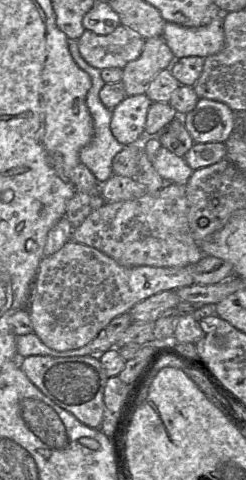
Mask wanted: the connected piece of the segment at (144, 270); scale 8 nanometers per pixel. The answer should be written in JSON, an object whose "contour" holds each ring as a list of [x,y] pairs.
{"contour":[[[71,240],[58,252],[42,258],[33,282],[28,311],[34,333],[40,340],[51,349],[65,351],[89,344],[113,318],[128,312],[138,302],[159,292],[192,284],[193,264],[183,267],[125,267],[96,248]]]}

